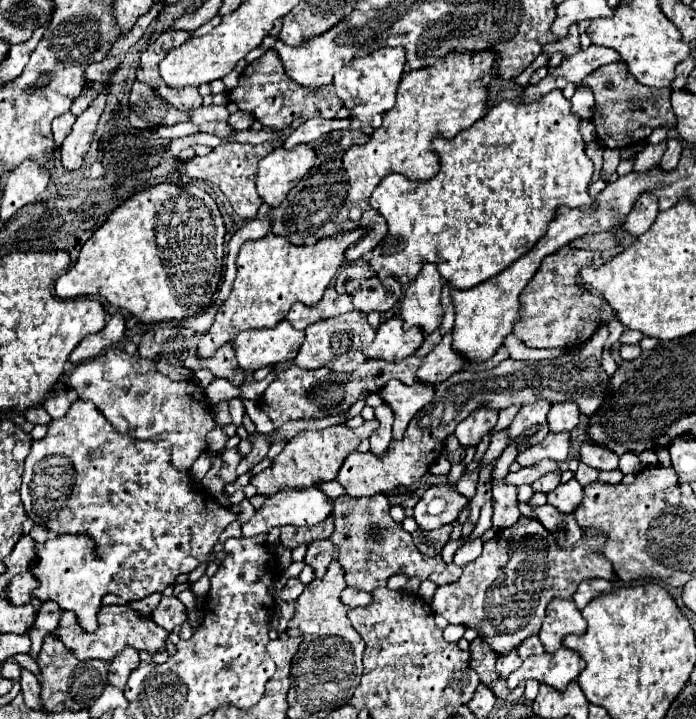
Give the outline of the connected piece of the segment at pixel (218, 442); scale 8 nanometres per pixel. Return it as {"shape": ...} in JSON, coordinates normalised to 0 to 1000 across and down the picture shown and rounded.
{"shape":[[[307,595],[307,598],[299,604],[299,620],[302,620],[305,629],[313,629],[313,631],[316,631],[316,629],[322,626],[325,615],[328,615],[328,606],[325,606],[316,595]]]}

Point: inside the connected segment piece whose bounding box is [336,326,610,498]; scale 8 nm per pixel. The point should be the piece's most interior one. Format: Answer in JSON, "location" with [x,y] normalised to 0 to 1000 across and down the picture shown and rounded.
{"location":[829,523]}

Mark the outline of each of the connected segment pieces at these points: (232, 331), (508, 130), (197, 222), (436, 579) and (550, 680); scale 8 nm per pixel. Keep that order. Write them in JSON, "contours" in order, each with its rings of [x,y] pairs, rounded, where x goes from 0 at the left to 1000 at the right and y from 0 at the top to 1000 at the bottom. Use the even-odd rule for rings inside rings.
{"contours":[[[[514,317],[506,323],[466,331],[451,342],[420,342],[405,328],[391,328],[391,325],[385,325],[371,337],[353,337],[339,359],[342,384],[336,389],[330,414],[322,420],[305,456],[287,470],[282,487],[284,498],[307,495],[307,490],[316,481],[333,478],[348,459],[394,456],[411,442],[414,428],[422,420],[434,420],[440,426],[457,423],[474,389],[494,367],[497,345],[514,337],[523,325],[526,320]]],[[[793,125],[793,128],[787,128],[787,142],[784,139],[770,139],[764,145],[750,145],[744,139],[727,139],[727,142],[718,142],[718,145],[707,147],[698,156],[698,161],[693,161],[687,170],[681,170],[681,175],[675,175],[672,181],[658,184],[649,195],[626,192],[621,197],[621,203],[624,203],[626,214],[632,217],[632,239],[621,250],[592,253],[592,250],[580,248],[578,242],[560,242],[543,256],[543,261],[537,264],[537,270],[532,275],[532,287],[537,292],[543,292],[557,309],[555,331],[549,334],[549,339],[543,339],[534,348],[532,370],[537,373],[540,384],[546,389],[563,384],[563,387],[586,387],[592,392],[603,381],[603,373],[606,373],[609,364],[626,364],[629,373],[632,373],[632,384],[641,389],[641,395],[647,395],[649,401],[658,401],[658,403],[672,403],[672,401],[681,401],[684,395],[713,384],[716,378],[727,376],[736,364],[741,364],[750,353],[756,353],[784,325],[784,317],[793,309],[793,303],[799,300],[802,287],[816,284],[816,289],[833,289],[833,287],[851,284],[851,275],[845,270],[845,256],[851,250],[853,231],[851,231],[851,223],[839,211],[842,200],[836,197],[836,189],[830,186],[830,175],[833,175],[833,164],[819,156],[819,139],[813,139],[807,134],[807,125]]],[[[227,256],[204,264],[184,275],[172,289],[161,295],[152,312],[132,325],[132,331],[118,342],[109,370],[92,378],[80,389],[80,409],[86,414],[112,412],[147,412],[161,426],[184,431],[201,448],[236,448],[261,445],[296,431],[320,380],[319,309],[313,287],[299,267],[287,267],[279,259]]],[[[649,782],[649,784],[641,787],[638,796],[632,796],[632,798],[618,798],[618,807],[632,815],[632,812],[641,812],[641,809],[655,809],[661,798],[664,798],[664,790]]],[[[805,901],[796,910],[761,912],[753,918],[750,929],[730,940],[730,957],[739,960],[750,946],[773,946],[787,951],[802,962],[810,962],[819,949],[825,949],[839,932],[839,918],[816,901]]]]}

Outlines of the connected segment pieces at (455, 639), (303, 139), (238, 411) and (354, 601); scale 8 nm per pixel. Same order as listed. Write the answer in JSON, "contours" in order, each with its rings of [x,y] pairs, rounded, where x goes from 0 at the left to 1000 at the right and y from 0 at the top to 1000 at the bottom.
{"contours":[[[[647,868],[647,871],[638,873],[638,887],[641,887],[644,893],[649,893],[649,896],[658,896],[658,893],[664,890],[667,879],[670,879],[667,871],[649,871],[649,868]]],[[[448,164],[437,172],[431,172],[411,195],[411,206],[422,206],[428,200],[443,200],[443,197],[451,197],[457,195],[460,189],[471,186],[471,184],[480,184],[480,181],[497,181],[503,178],[503,167],[468,167],[468,164]]],[[[342,554],[330,556],[330,576],[333,576],[333,590],[345,592],[345,590],[348,590],[348,581],[351,581],[351,576],[353,576],[353,567],[351,567],[348,556],[342,556]]],[[[494,818],[491,829],[489,829],[491,840],[497,840],[500,846],[511,846],[511,843],[526,843],[534,837],[534,826],[514,821],[514,818]]]]}

